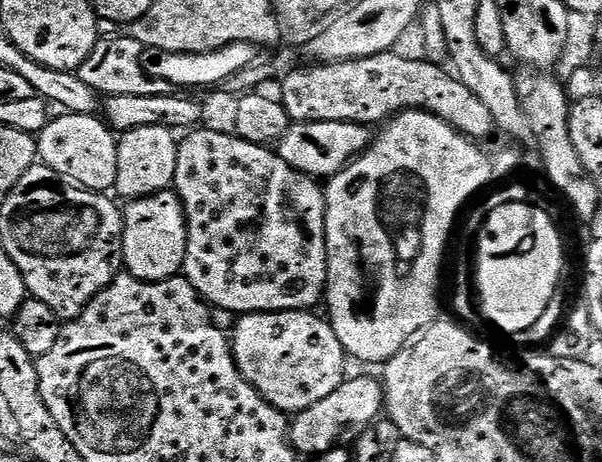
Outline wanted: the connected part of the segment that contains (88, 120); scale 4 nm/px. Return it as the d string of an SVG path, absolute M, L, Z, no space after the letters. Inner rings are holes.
M60 114L57 120L49 119L38 134L38 156L45 166L56 172L57 177L87 191L104 194L104 191L107 188L109 191L116 182L117 137L103 119L100 121L95 120L96 118L92 114Z

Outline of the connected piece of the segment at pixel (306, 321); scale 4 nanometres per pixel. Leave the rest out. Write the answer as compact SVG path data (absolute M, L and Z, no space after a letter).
M311 311L302 312L249 312L241 315L236 324L236 333L231 333L230 343L232 355L236 358L238 370L262 394L266 402L270 402L278 411L295 414L314 406L314 402L322 402L322 398L330 398L334 390L344 383L344 360L346 353L335 330L327 319L312 316Z

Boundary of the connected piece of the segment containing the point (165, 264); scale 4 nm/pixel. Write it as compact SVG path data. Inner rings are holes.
M175 191L156 192L153 196L142 196L127 205L124 212L124 237L120 240L120 248L124 251L124 264L127 275L139 280L168 280L172 276L181 275L188 241L188 222L184 218L184 205Z

